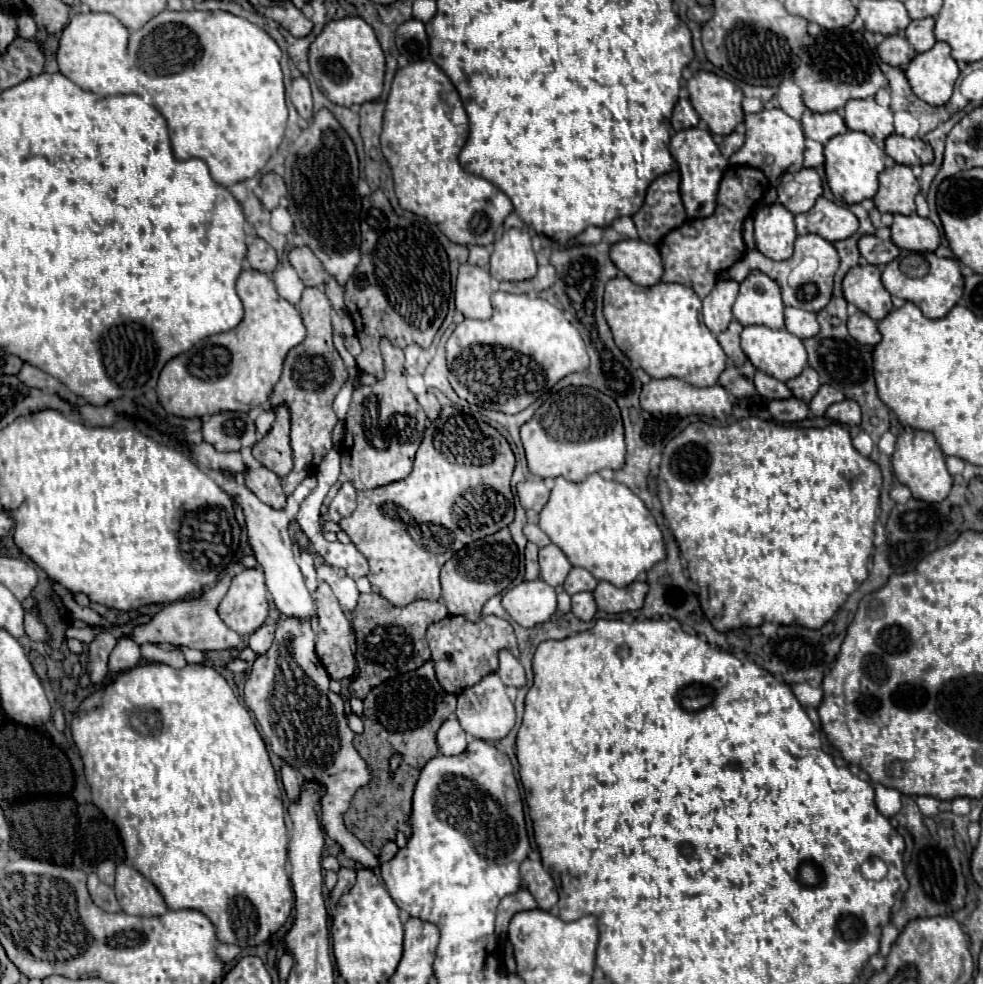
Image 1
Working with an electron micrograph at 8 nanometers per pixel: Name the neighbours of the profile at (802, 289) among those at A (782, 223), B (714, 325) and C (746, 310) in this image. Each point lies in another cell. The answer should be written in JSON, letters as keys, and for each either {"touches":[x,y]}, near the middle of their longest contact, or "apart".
{"A":{"touches":[778,260]},"B":{"touches":[733,279]},"C":{"touches":[772,280]}}

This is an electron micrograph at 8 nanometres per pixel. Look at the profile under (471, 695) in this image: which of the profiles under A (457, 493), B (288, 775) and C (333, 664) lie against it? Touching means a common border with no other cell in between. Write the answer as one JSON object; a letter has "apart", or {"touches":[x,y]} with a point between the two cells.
{"A":"apart","B":"apart","C":"apart"}

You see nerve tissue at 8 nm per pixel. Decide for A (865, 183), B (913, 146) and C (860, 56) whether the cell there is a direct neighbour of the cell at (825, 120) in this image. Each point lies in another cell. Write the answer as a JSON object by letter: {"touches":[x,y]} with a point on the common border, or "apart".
{"A":{"touches":[834,136]},"B":"apart","C":{"touches":[822,112]}}

